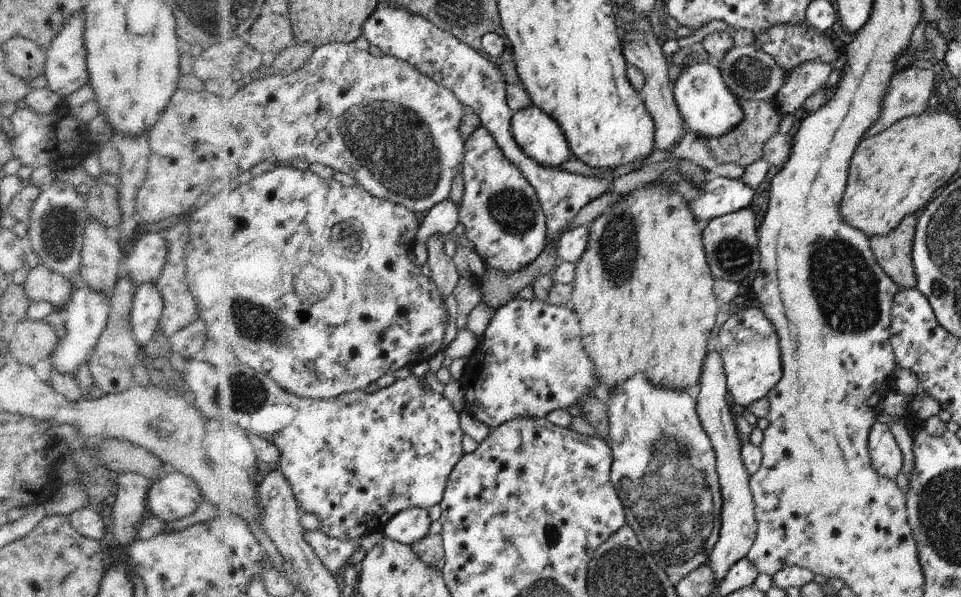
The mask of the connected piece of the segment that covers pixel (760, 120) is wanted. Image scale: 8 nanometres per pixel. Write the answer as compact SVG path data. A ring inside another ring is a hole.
M737 98L739 104L743 108L744 119L743 123L739 127L734 128L732 132L728 134L722 134L722 136L710 136L707 139L708 148L714 156L717 164L740 162L740 154L742 154L742 160L744 160L744 169L747 169L749 165L756 163L763 158L763 148L767 144L768 140L775 136L779 132L780 122L783 118L783 114L780 113L775 99L769 101L746 101L744 98Z

